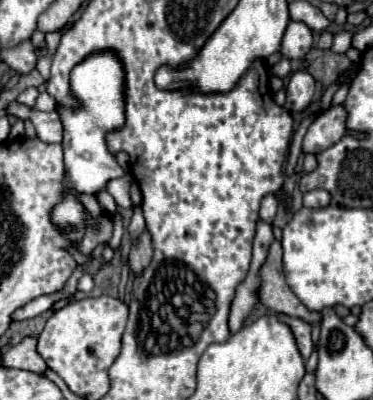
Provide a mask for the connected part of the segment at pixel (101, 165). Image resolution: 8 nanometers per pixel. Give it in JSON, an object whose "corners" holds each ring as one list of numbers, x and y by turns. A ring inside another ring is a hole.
{"corners":[[95,53,89,55,85,61,81,61,73,71,71,71,71,91,73,95,83,103,81,109,67,109,63,105,57,107,57,111,61,113,63,119,63,151,65,151,65,199,53,209,53,223,57,223,59,227,67,227,73,225,75,231,71,231,67,237,77,241,83,235,83,221,85,221,85,207,73,199,71,195,71,187,79,193,91,193,95,195,97,191,105,189,105,183,117,177,125,175,125,169,117,165,115,157,107,151,107,143,105,143,105,133,117,127,123,127,125,123,125,101,123,101,123,83,125,83,125,75,123,75,123,67,119,63,119,59,113,53]]}

